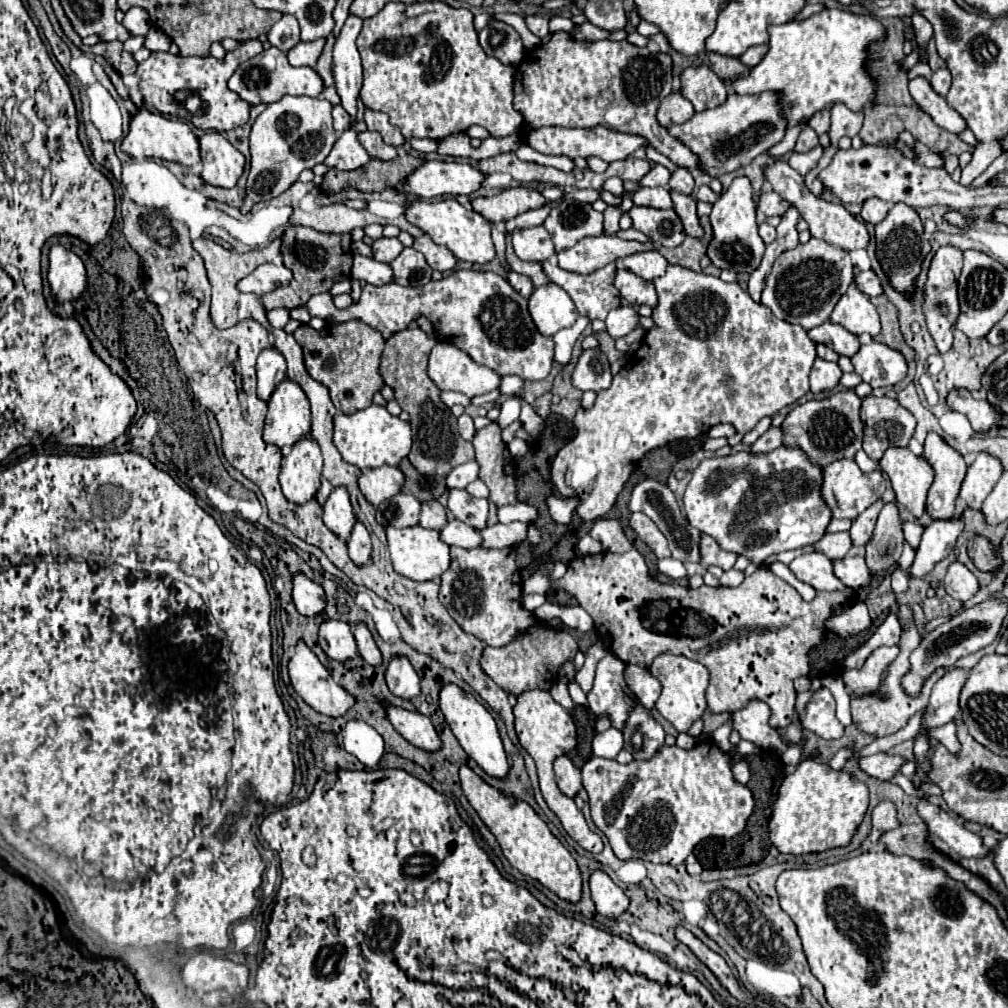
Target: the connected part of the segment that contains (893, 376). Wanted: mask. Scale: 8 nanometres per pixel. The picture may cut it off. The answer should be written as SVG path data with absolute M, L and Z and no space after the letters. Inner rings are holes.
M880 342L862 344L858 354L852 358L852 364L862 380L868 382L872 388L894 386L908 372L908 364L902 352L892 350Z

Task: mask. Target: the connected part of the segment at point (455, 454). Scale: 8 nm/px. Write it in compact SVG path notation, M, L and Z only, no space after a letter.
M420 328L414 330L402 330L394 334L384 348L382 354L382 376L386 384L394 390L396 402L400 408L410 412L410 426L414 432L414 446L410 452L410 462L416 470L422 470L422 474L438 474L448 476L456 466L474 460L474 446L472 442L466 442L458 434L456 416L450 412L450 408L440 400L438 386L428 378L426 364L428 354L436 346L438 338L428 336Z

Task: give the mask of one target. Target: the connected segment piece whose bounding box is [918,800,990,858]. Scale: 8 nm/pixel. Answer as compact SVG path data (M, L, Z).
M922 800L918 804L918 814L926 822L928 830L940 838L952 854L960 858L984 858L990 854L990 848L984 846L982 838L956 822L954 816L940 810L938 806Z

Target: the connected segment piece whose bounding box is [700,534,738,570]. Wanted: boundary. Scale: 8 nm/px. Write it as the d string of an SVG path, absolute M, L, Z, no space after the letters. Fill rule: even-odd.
M700 534L700 560L704 566L720 566L724 570L730 570L736 558L736 554L726 554L726 550L722 550L718 542L714 542L714 538Z

